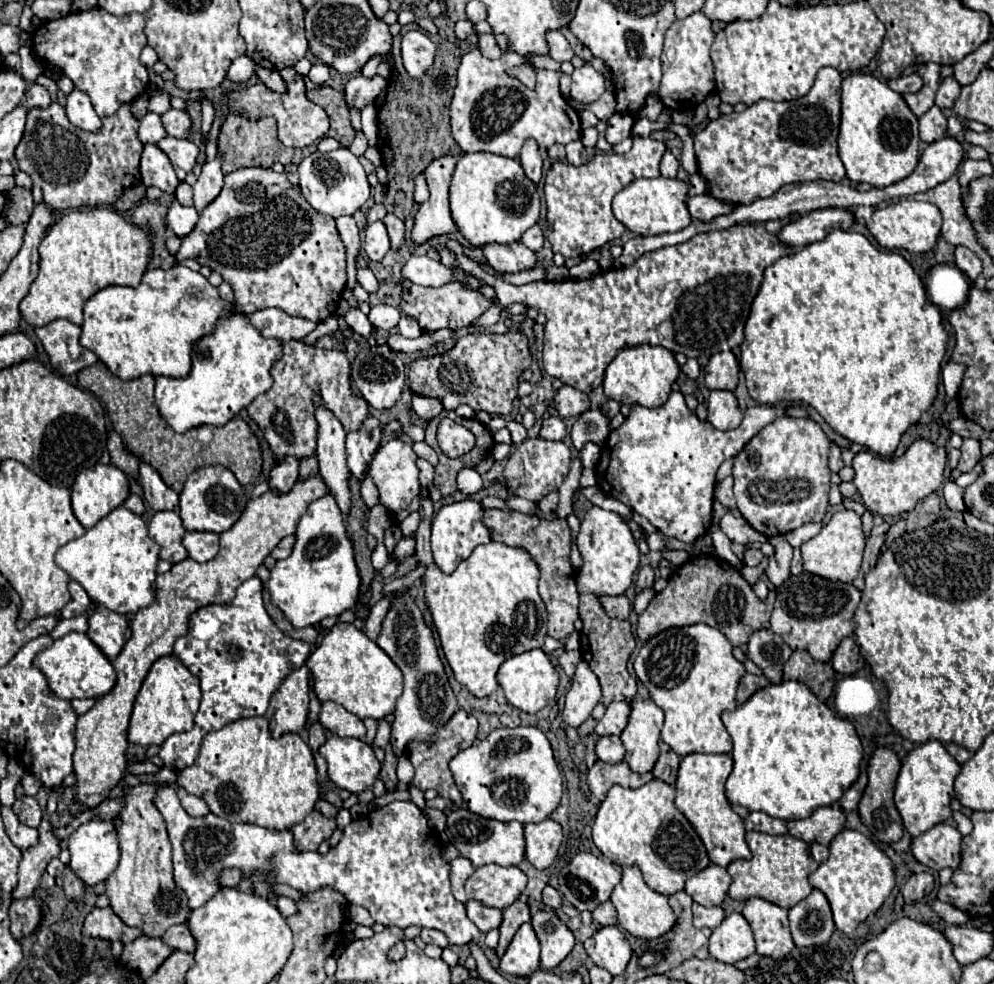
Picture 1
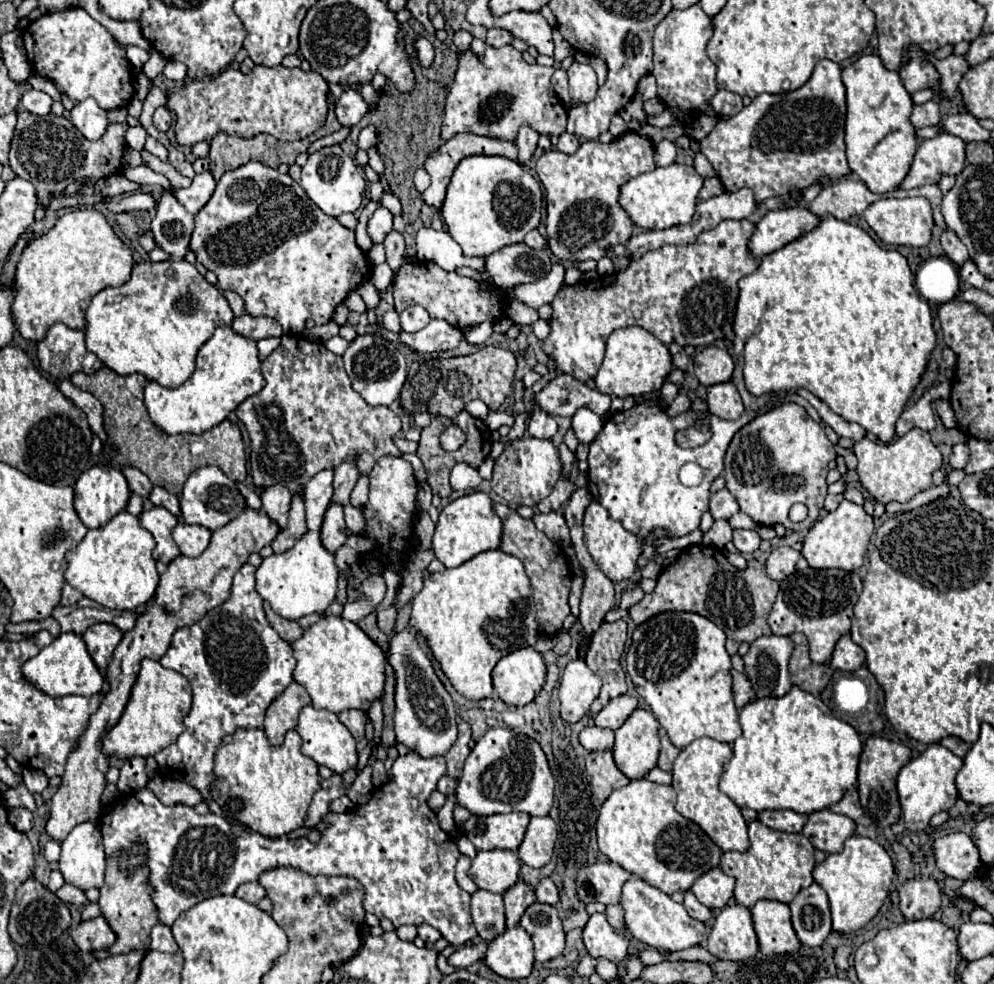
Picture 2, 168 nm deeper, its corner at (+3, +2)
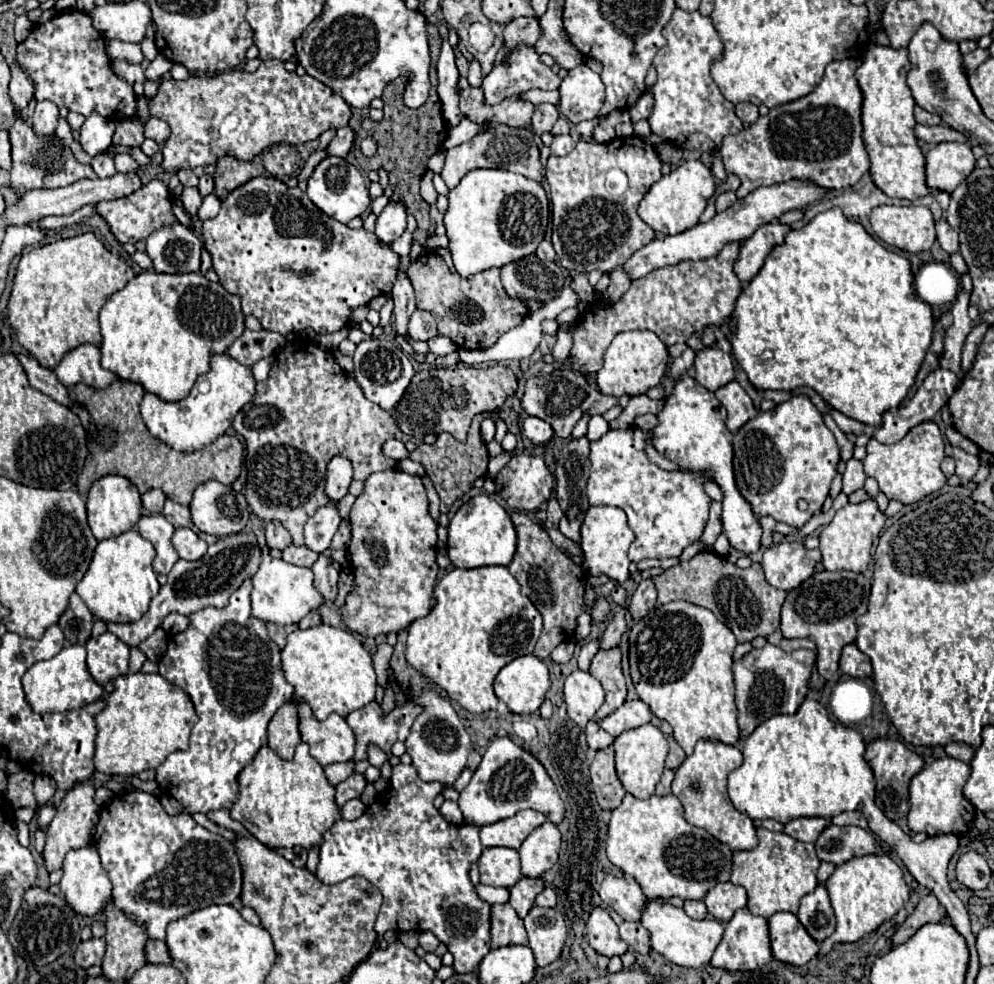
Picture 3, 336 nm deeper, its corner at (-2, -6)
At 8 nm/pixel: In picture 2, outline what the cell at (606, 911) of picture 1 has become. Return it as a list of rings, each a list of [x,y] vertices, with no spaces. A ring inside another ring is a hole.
[[[607,906],[605,910],[605,916],[609,920],[609,924],[615,928],[615,930],[625,930],[625,912],[621,906]]]

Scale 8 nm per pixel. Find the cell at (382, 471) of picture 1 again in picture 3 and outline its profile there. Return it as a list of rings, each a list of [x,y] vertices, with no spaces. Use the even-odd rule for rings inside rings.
[[[398,468],[376,472],[364,482],[364,492],[350,512],[352,540],[348,546],[356,588],[342,608],[346,626],[364,636],[388,634],[406,628],[432,608],[432,590],[438,576],[436,528],[428,514],[428,500],[418,476]]]

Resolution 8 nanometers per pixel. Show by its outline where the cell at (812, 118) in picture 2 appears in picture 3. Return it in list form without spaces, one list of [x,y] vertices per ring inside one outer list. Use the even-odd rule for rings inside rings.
[[[854,60],[830,62],[826,66],[820,84],[808,96],[772,108],[768,116],[760,116],[754,124],[746,126],[736,136],[724,136],[720,156],[726,174],[736,174],[740,178],[736,198],[744,198],[760,186],[774,186],[788,180],[804,180],[826,190],[844,190],[854,186],[862,178],[862,174],[868,172],[870,160],[862,144],[862,120],[860,120],[862,92],[858,88],[858,82],[854,80],[856,66],[858,64]]]

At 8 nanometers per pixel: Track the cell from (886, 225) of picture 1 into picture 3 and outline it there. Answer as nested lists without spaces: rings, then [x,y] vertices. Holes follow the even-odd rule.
[[[878,206],[870,224],[880,240],[906,252],[924,252],[936,242],[932,212],[926,206]]]

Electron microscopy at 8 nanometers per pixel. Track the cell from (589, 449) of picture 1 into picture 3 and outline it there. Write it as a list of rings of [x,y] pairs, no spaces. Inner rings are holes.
[[[592,416],[590,420],[588,420],[588,434],[586,434],[586,438],[590,440],[590,442],[594,442],[594,440],[600,440],[606,432],[610,430],[610,426],[608,426],[608,422],[602,418],[602,416]]]

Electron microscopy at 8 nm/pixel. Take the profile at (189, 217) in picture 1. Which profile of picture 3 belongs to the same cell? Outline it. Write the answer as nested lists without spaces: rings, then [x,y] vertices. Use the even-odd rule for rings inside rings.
[[[178,220],[162,226],[146,238],[146,252],[154,262],[156,272],[184,274],[200,270],[202,242],[190,226]]]

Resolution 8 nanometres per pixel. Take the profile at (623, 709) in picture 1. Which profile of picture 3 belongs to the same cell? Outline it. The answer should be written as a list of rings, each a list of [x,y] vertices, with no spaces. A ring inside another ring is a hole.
[[[630,700],[626,704],[622,704],[610,716],[600,720],[600,726],[612,736],[620,736],[622,732],[626,732],[630,728],[638,728],[638,726],[650,722],[650,718],[652,718],[652,712],[650,712],[648,704],[644,704],[642,700]]]

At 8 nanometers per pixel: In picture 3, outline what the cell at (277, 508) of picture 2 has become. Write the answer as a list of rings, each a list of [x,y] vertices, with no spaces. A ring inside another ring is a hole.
[[[272,520],[266,524],[266,542],[270,548],[284,550],[286,546],[292,544],[292,538],[290,538],[290,532],[278,520]]]

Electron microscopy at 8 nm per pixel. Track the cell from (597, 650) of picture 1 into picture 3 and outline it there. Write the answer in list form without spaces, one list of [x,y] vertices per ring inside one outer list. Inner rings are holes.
[[[614,646],[608,650],[600,650],[590,664],[590,674],[596,680],[600,680],[600,684],[606,690],[606,700],[600,706],[600,710],[596,712],[596,716],[600,720],[606,718],[608,714],[612,714],[626,700],[626,680],[622,674],[620,658],[622,658],[620,646]]]

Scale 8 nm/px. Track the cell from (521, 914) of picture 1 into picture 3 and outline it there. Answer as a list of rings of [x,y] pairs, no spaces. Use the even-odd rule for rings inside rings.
[[[522,878],[514,888],[510,888],[510,906],[516,910],[520,918],[524,918],[542,890],[544,884],[540,878]]]

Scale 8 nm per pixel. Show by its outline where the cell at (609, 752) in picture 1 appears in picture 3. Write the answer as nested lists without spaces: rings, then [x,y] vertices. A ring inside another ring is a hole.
[[[590,722],[586,726],[586,740],[588,740],[588,746],[592,750],[602,750],[602,748],[608,748],[614,742],[614,736],[610,736],[608,732],[604,732],[598,726],[598,722]]]

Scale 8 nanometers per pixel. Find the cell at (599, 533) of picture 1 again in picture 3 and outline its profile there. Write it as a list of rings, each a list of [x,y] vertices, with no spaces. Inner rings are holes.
[[[592,506],[588,508],[582,522],[582,552],[584,552],[584,570],[586,574],[598,576],[604,574],[616,584],[624,584],[630,578],[628,566],[628,548],[634,542],[634,532],[626,524],[626,514],[614,506]]]

